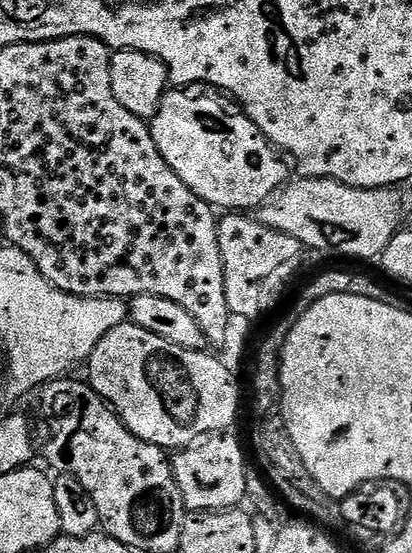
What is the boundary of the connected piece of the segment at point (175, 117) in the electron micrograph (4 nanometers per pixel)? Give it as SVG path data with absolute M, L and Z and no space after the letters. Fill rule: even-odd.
M188 89L164 92L158 113L150 121L158 153L162 153L166 165L178 173L180 180L213 209L225 207L223 210L228 213L259 209L289 182L285 156L247 115L235 115L218 100L192 93Z

